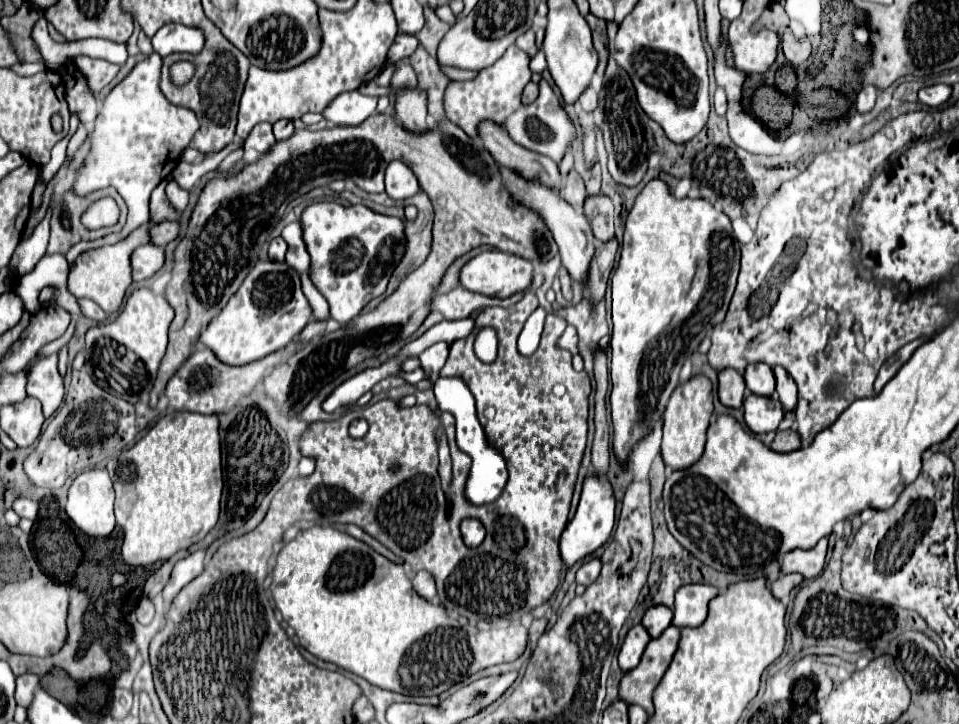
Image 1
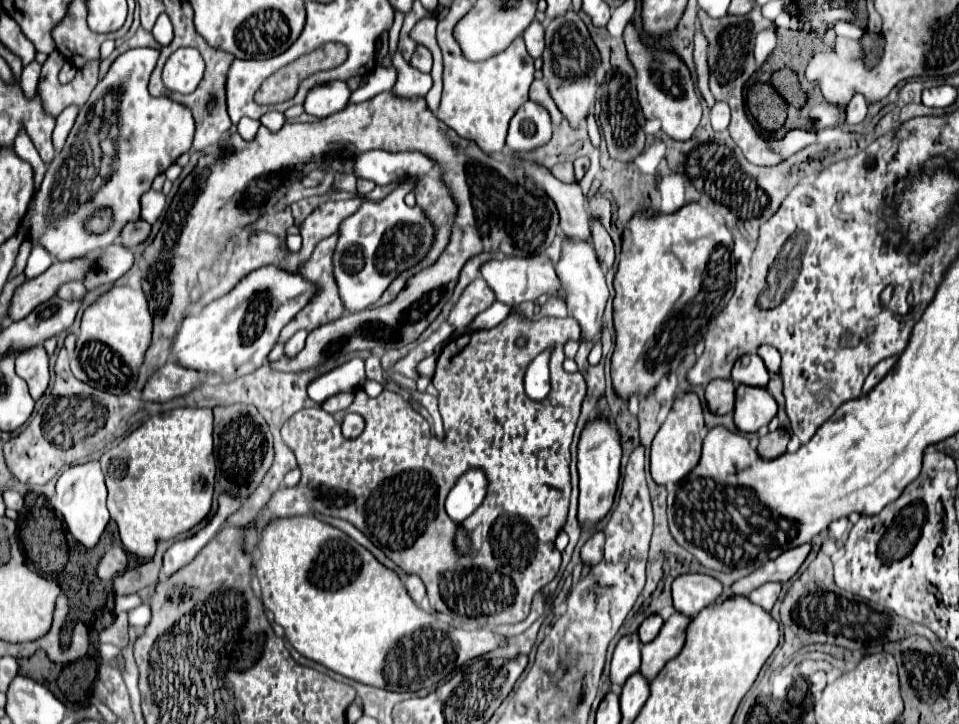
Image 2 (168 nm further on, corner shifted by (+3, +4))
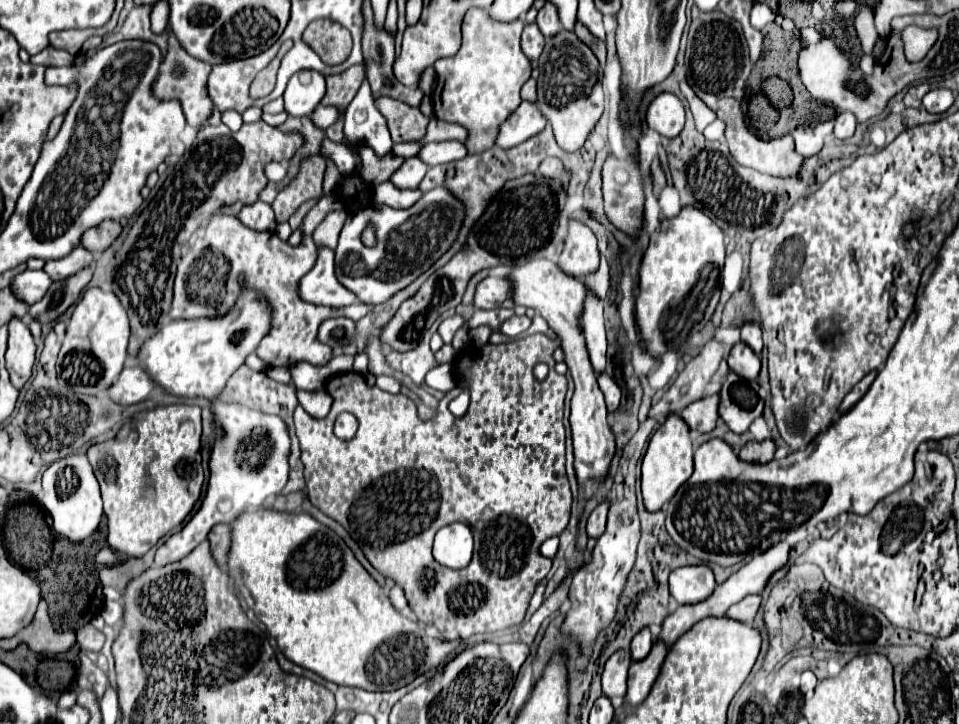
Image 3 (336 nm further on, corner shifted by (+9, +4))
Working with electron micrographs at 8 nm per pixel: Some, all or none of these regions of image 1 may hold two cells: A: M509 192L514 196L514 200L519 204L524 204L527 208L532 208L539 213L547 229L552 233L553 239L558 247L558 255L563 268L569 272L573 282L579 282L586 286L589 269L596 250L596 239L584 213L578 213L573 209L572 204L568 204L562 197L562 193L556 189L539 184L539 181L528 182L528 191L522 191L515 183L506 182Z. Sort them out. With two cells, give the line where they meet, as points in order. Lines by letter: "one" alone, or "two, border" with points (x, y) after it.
A: one

